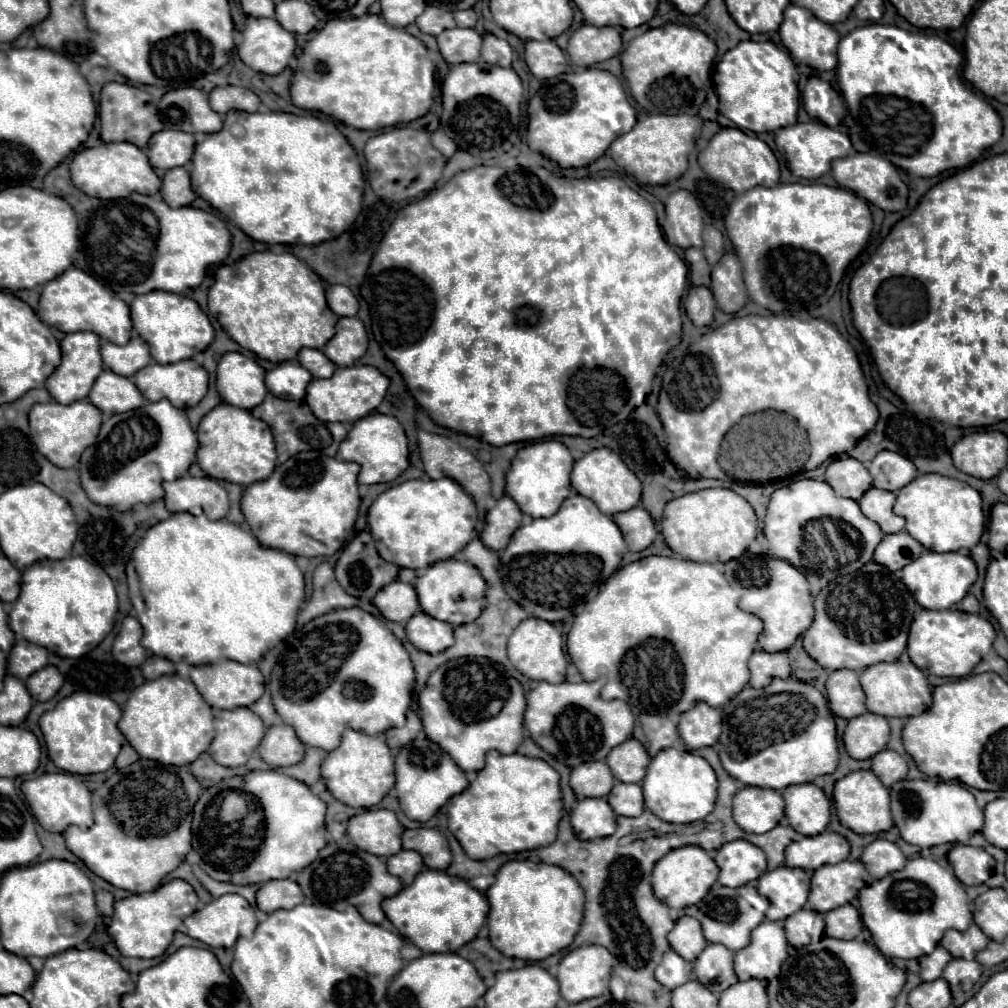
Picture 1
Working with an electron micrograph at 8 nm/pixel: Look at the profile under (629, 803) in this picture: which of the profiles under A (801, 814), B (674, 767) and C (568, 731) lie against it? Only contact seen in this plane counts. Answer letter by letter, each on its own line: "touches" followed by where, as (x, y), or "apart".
A: apart
B: touches (643, 796)
C: apart

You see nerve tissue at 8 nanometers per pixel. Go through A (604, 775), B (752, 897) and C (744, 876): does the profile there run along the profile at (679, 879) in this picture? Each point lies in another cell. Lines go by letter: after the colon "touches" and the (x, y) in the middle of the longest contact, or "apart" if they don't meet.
A: apart
B: touches (707, 893)
C: touches (718, 871)

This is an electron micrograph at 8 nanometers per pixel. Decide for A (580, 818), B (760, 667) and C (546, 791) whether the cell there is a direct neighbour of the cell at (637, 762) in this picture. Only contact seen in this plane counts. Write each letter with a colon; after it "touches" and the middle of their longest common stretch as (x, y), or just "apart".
A: apart
B: apart
C: apart

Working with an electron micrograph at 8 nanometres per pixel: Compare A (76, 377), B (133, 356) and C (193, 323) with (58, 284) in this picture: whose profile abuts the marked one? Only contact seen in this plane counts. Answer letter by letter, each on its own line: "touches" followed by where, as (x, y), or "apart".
A: touches (86, 330)
B: touches (118, 344)
C: touches (131, 319)

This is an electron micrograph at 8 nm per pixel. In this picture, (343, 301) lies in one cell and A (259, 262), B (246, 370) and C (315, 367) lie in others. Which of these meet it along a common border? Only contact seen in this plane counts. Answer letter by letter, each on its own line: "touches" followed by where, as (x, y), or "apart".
A: touches (327, 303)
B: apart
C: apart

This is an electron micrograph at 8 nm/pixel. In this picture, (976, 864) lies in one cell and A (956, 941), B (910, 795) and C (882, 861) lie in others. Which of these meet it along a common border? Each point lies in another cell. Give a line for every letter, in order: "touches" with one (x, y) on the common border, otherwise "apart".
A: apart
B: touches (958, 842)
C: apart

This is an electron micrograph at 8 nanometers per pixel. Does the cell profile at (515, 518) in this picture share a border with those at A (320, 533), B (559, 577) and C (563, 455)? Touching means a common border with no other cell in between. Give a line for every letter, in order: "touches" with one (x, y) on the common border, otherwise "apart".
A: apart
B: touches (511, 536)
C: touches (515, 502)

